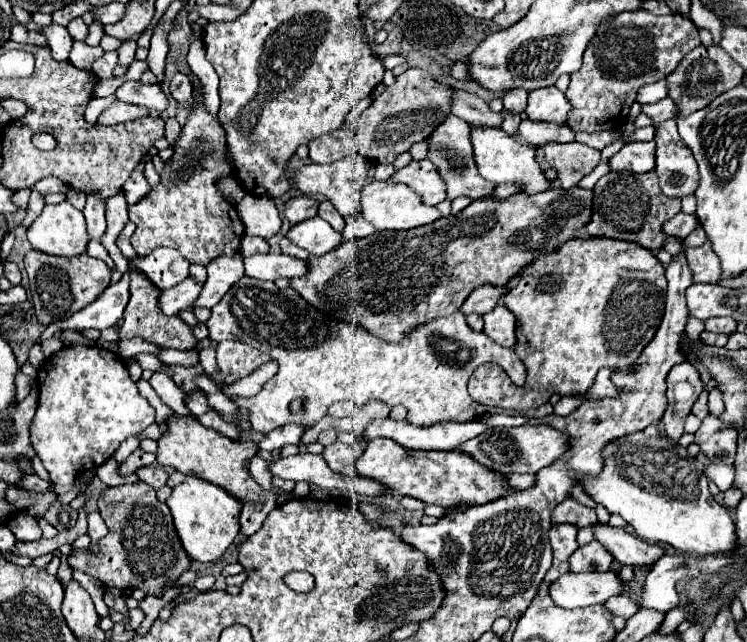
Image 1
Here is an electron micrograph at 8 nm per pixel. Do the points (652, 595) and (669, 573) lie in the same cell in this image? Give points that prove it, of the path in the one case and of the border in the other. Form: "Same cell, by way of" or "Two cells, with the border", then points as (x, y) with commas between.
Same cell, by way of (659, 584)

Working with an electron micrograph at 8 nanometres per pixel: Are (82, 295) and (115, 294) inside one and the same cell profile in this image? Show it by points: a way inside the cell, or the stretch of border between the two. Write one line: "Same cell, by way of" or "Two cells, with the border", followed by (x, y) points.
Two cells, with the border (48, 325), (57, 322), (57, 320), (70, 318), (75, 312), (95, 302), (110, 286)

